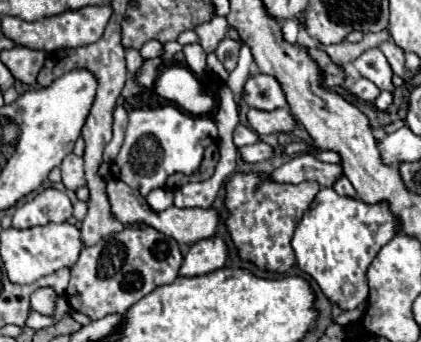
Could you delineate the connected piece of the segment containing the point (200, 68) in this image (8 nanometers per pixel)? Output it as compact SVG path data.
M191 43L191 45L185 45L183 47L183 53L185 53L185 61L187 61L187 67L195 73L195 75L205 75L207 71L207 63L205 63L205 51L201 49L199 43Z

